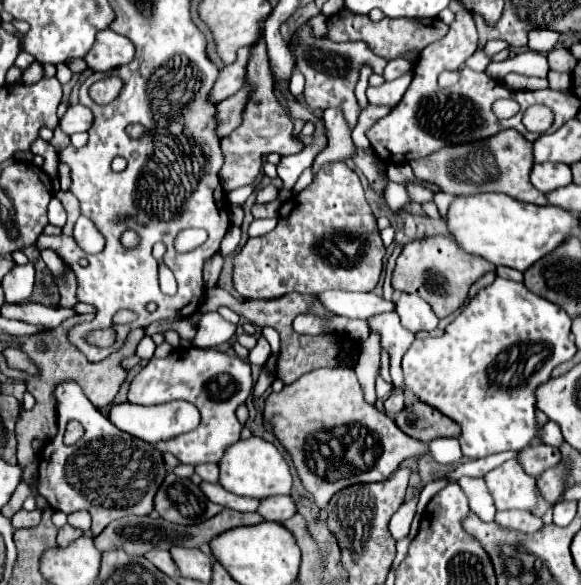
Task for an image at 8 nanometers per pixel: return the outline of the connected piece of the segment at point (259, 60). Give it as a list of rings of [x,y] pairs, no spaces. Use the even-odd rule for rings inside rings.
[[[261,33],[261,41],[257,45],[253,45],[251,49],[253,51],[251,51],[249,69],[247,69],[247,85],[251,87],[251,97],[245,103],[241,125],[229,137],[225,137],[221,141],[221,151],[225,157],[225,163],[223,163],[219,175],[221,175],[221,185],[225,191],[233,191],[235,187],[255,183],[257,175],[261,173],[265,155],[269,155],[269,153],[291,155],[291,153],[303,149],[303,143],[293,135],[293,123],[291,123],[287,109],[279,103],[279,99],[275,95],[263,33]]]

